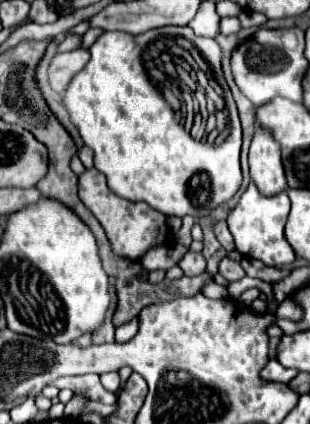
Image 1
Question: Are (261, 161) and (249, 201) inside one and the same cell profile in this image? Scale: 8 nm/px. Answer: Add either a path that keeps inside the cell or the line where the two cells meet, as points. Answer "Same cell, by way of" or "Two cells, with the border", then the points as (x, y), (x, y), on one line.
Two cells, with the border (252, 181), (254, 181), (254, 184), (256, 184), (258, 190), (263, 195), (274, 196), (274, 194), (279, 194), (282, 190), (287, 189)

